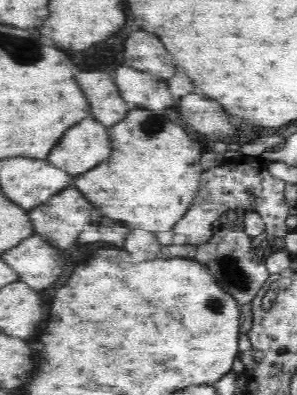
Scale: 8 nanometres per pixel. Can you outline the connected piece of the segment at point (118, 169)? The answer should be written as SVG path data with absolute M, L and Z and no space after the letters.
M131 106L121 120L107 127L107 134L112 145L110 157L104 165L100 163L98 167L76 177L76 187L86 195L88 201L92 201L92 205L96 205L102 215L122 221L130 229L144 227L152 233L172 229L172 225L177 223L197 193L202 172L200 158L206 149L204 144L192 140L186 134L185 127L172 122L163 111Z

